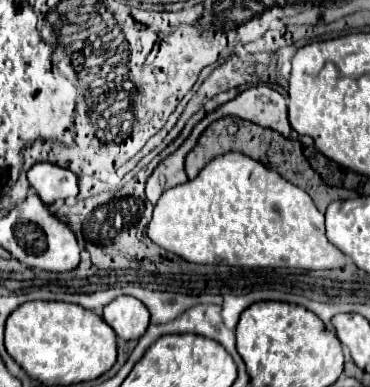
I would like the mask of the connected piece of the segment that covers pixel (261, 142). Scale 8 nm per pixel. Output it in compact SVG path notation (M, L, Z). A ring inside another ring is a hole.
M224 117L216 123L212 123L204 133L202 137L198 139L198 145L188 153L186 157L186 175L188 179L194 179L212 159L216 159L218 155L224 155L228 151L236 151L236 153L244 153L256 161L260 161L262 165L266 165L268 169L276 171L278 175L282 175L284 179L288 179L290 183L294 185L300 185L310 197L312 201L316 203L316 207L324 213L326 207L332 203L332 201L338 201L338 199L348 199L350 195L346 195L344 189L336 189L336 187L328 187L320 175L310 167L310 163L306 161L304 157L304 147L300 141L290 141L286 137L282 137L278 131L272 131L272 129L264 129L260 125L254 125L250 121L244 121L240 117Z

